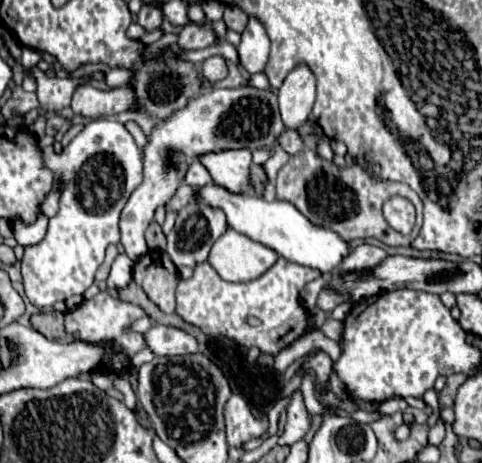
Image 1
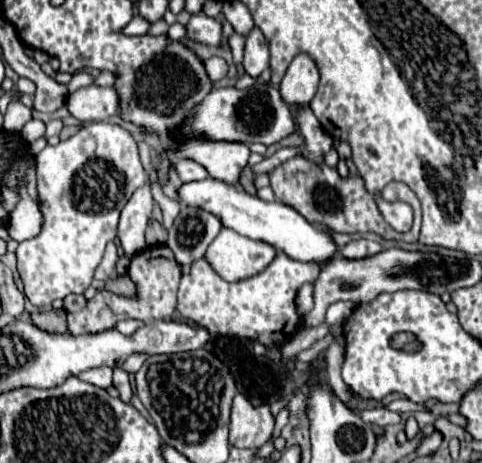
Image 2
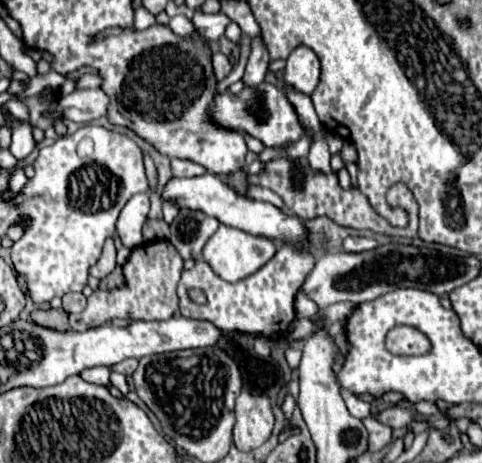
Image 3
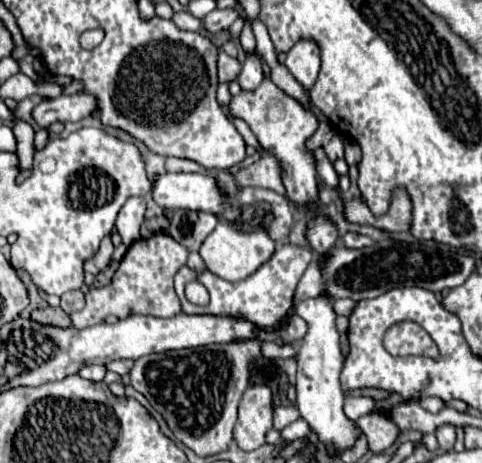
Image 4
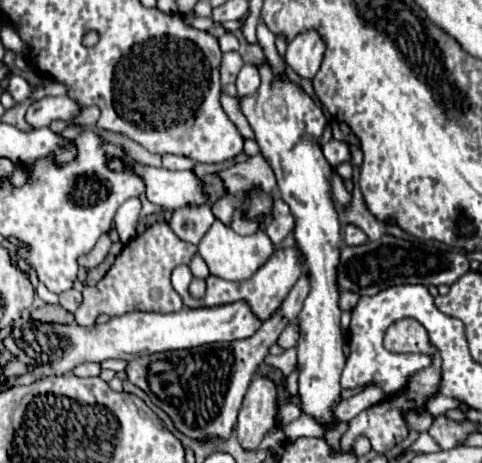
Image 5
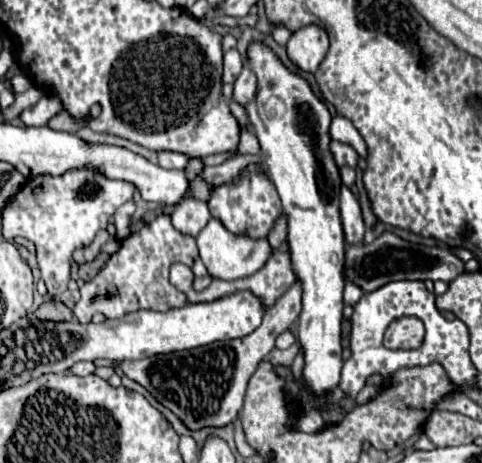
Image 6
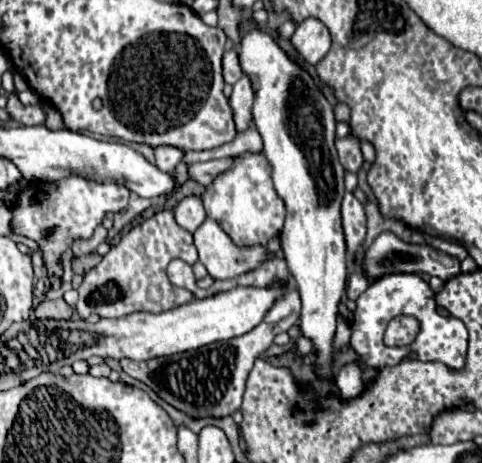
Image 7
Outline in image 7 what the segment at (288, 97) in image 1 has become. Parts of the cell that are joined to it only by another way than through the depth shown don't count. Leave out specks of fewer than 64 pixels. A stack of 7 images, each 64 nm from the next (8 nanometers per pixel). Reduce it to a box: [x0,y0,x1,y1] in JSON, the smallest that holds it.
[292,18,330,64]

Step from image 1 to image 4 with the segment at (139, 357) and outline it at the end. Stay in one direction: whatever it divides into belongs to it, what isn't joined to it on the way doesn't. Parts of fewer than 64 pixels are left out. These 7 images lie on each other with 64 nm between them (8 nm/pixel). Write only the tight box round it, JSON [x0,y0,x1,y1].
[106,360,134,376]

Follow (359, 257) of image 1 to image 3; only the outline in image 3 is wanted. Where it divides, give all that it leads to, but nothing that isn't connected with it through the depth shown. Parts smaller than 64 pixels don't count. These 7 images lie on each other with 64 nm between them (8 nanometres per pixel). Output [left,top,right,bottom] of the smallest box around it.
[344,236,376,252]

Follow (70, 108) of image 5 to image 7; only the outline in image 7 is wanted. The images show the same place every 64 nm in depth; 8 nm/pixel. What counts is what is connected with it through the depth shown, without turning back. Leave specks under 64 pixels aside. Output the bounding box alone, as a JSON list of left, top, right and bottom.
[6,92,44,126]

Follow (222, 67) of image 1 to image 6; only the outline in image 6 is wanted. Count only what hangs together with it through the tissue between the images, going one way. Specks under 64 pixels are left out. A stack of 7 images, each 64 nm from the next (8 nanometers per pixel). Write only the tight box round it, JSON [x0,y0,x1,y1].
[224,48,242,82]

